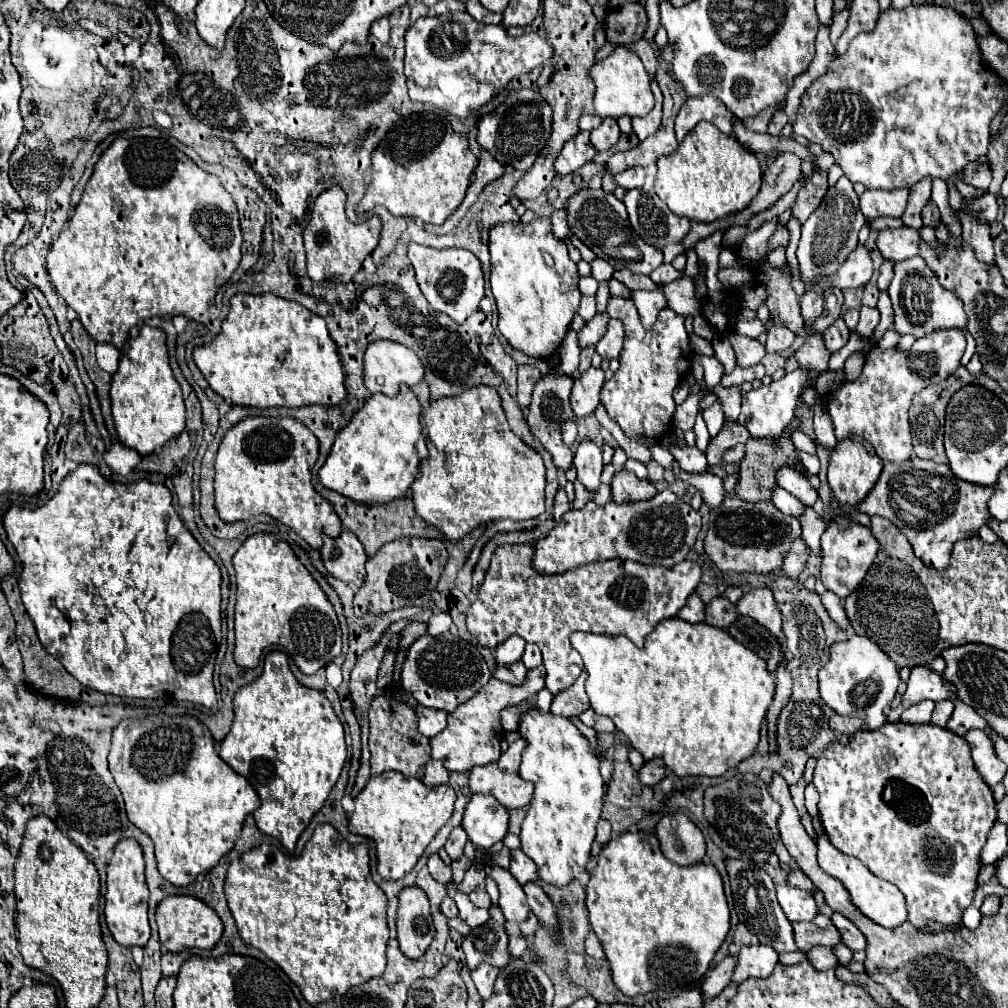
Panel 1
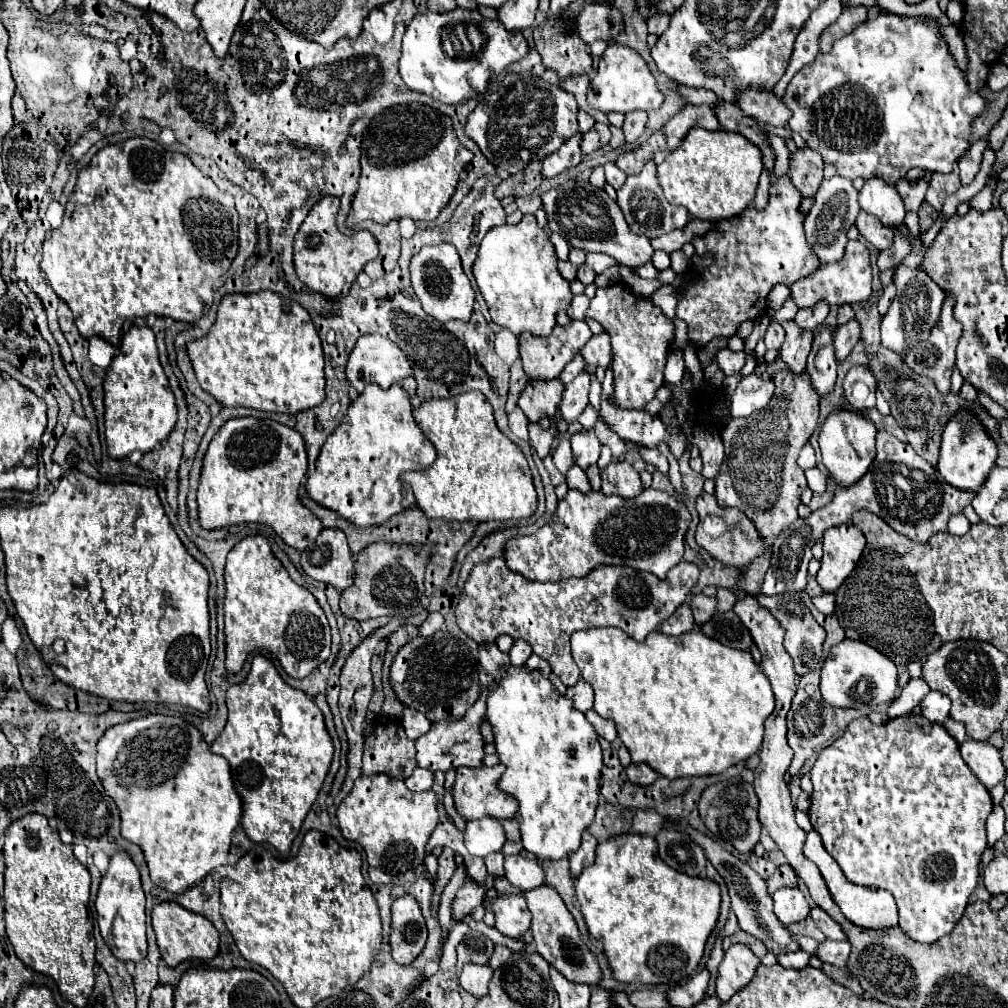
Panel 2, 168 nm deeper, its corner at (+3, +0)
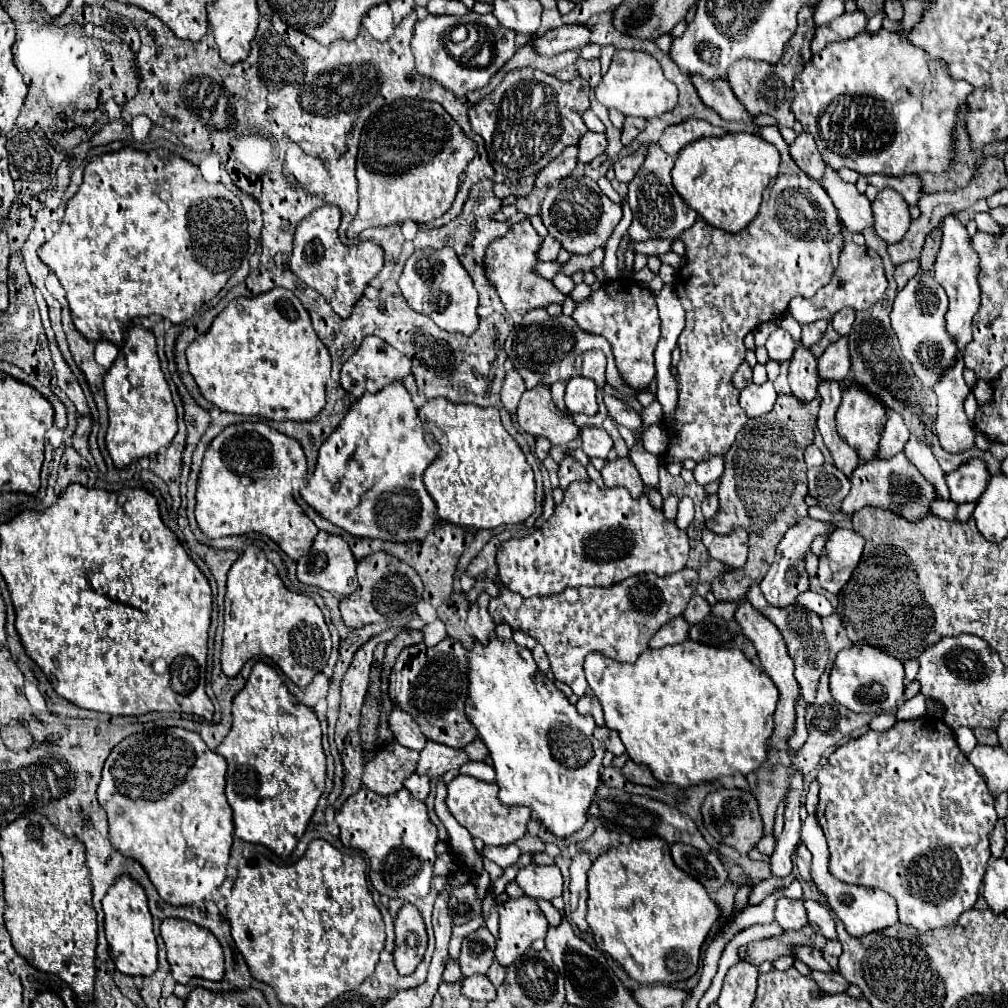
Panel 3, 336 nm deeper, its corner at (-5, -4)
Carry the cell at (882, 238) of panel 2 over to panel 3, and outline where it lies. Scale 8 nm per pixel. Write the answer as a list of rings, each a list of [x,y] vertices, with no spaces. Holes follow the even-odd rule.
[[[828,166],[824,174],[824,190],[834,202],[844,226],[850,232],[864,232],[868,226],[874,228],[874,214],[870,200],[864,194],[858,194],[854,184],[842,182],[838,174]]]

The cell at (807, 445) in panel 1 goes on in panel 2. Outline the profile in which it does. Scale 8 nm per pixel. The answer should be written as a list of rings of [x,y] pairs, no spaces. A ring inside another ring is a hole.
[[[806,444],[802,450],[800,450],[800,456],[798,456],[798,464],[808,470],[808,468],[814,468],[816,466],[816,456],[814,456],[814,448],[810,444]]]

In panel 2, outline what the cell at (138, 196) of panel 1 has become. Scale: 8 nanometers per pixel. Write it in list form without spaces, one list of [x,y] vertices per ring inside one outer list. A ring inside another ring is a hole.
[[[130,138],[126,142],[120,144],[112,144],[106,146],[102,150],[98,150],[94,154],[94,158],[90,160],[90,164],[86,168],[82,168],[78,172],[78,182],[76,188],[72,192],[72,196],[66,202],[66,210],[64,210],[64,220],[62,226],[52,230],[50,238],[44,242],[42,246],[42,260],[40,260],[40,268],[44,270],[48,282],[52,284],[54,292],[68,304],[68,308],[74,314],[74,324],[78,326],[78,332],[84,338],[92,338],[92,336],[100,336],[106,342],[118,346],[120,344],[120,330],[122,324],[126,320],[132,318],[144,318],[148,314],[156,314],[156,316],[168,316],[182,322],[198,322],[204,316],[204,308],[208,306],[208,302],[212,300],[214,294],[214,286],[218,282],[218,278],[222,274],[226,274],[226,270],[230,268],[236,250],[238,250],[238,242],[236,242],[236,230],[238,230],[238,214],[234,208],[234,198],[228,192],[222,192],[206,174],[202,174],[184,154],[178,152],[170,152],[164,146],[160,146],[158,142],[150,140],[150,138]]]

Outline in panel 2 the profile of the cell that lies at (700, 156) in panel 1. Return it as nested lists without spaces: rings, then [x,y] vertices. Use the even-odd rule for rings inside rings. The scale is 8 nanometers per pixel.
[[[696,126],[658,166],[658,180],[668,202],[686,206],[694,218],[718,222],[738,216],[752,204],[762,168],[762,152],[742,134],[726,130],[708,132]]]

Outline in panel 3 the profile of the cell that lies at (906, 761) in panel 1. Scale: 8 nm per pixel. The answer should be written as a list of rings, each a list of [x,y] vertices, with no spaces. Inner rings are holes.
[[[922,716],[918,720],[896,722],[886,732],[868,730],[864,736],[840,746],[828,758],[828,764],[818,772],[818,782],[820,782],[820,802],[816,808],[816,818],[818,818],[818,824],[822,826],[824,836],[828,840],[830,872],[838,880],[848,882],[848,884],[866,886],[866,888],[880,888],[880,890],[892,894],[898,902],[900,922],[914,926],[918,932],[928,932],[928,930],[948,928],[948,926],[952,928],[952,926],[956,926],[956,922],[964,910],[974,908],[974,902],[980,894],[982,878],[986,874],[988,858],[990,858],[988,836],[994,832],[998,816],[996,816],[996,808],[994,808],[994,798],[988,794],[988,786],[984,786],[984,778],[980,778],[978,770],[968,762],[964,752],[958,748],[954,732],[944,724],[944,720],[934,718],[934,716]]]

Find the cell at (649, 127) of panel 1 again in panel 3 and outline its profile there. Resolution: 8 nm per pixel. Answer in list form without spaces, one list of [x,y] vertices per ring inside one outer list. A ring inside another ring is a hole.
[[[626,118],[624,122],[624,130],[622,130],[622,142],[624,146],[628,146],[646,126],[646,120],[644,118]]]

